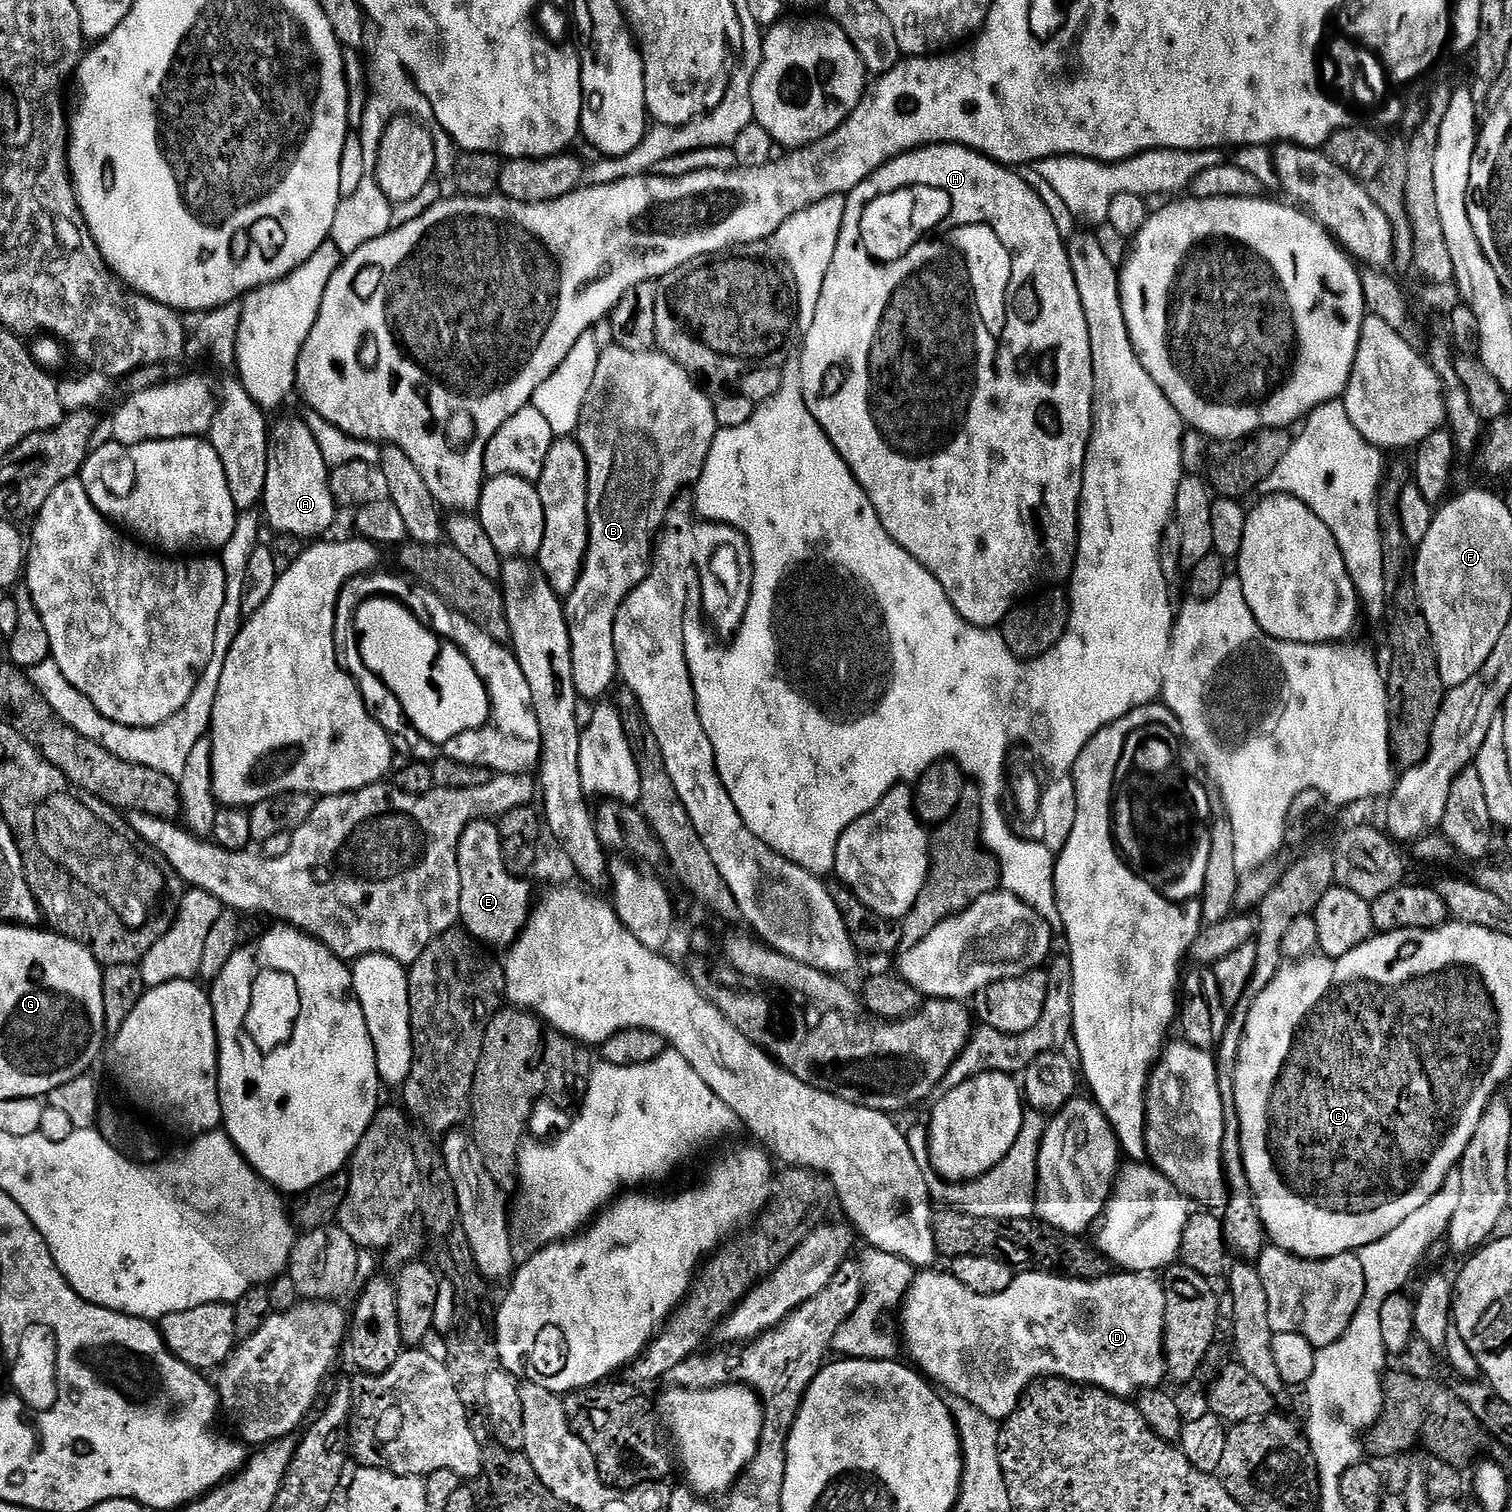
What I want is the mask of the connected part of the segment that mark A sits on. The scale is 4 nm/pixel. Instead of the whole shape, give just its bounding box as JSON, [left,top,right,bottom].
[262,420,338,536]

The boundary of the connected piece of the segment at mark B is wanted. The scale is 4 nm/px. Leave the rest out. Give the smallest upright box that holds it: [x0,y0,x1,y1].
[564,346,718,702]

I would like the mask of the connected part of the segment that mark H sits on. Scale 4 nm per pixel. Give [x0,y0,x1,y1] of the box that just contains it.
[798,144,1094,630]

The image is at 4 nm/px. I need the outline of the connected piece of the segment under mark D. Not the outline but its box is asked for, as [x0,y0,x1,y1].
[898,1270,1166,1422]

